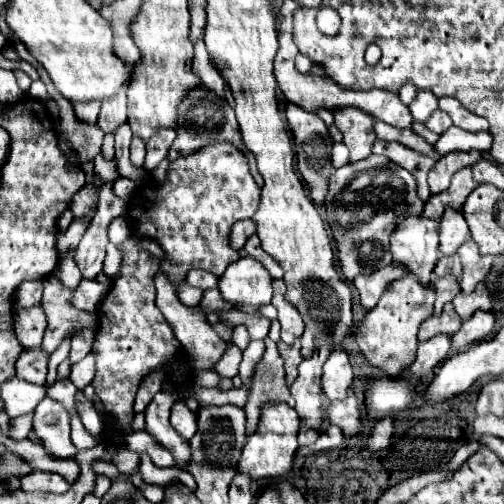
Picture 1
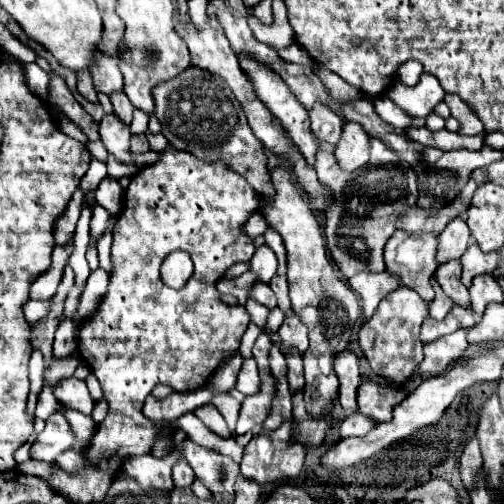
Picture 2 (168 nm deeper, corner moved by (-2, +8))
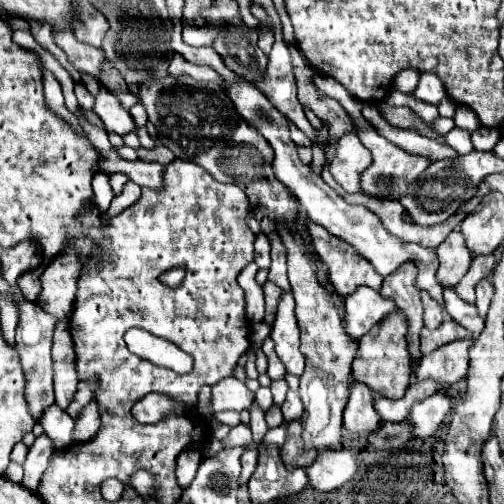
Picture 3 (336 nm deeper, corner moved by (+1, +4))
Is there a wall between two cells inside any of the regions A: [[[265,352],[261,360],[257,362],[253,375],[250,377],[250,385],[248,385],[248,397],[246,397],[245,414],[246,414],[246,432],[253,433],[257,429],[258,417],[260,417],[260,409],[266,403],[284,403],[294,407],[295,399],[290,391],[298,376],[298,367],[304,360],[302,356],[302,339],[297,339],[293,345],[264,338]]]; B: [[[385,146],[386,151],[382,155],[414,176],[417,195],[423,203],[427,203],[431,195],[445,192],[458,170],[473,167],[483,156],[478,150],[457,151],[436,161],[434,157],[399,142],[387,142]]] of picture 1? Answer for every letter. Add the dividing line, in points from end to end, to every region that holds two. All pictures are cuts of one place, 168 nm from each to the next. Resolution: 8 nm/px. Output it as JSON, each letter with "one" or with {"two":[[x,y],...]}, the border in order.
{"A":{"two":[[278,343],[277,351],[283,360],[285,382],[289,387]]},"B":{"two":[[435,160],[427,173],[427,185],[432,194]]}}

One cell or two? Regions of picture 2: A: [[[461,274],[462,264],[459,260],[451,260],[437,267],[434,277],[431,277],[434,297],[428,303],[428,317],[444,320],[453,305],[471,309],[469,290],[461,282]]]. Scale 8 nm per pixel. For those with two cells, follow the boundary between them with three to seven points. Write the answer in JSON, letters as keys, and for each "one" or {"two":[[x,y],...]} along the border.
{"A":{"two":[[434,276],[442,291],[454,304]]}}

